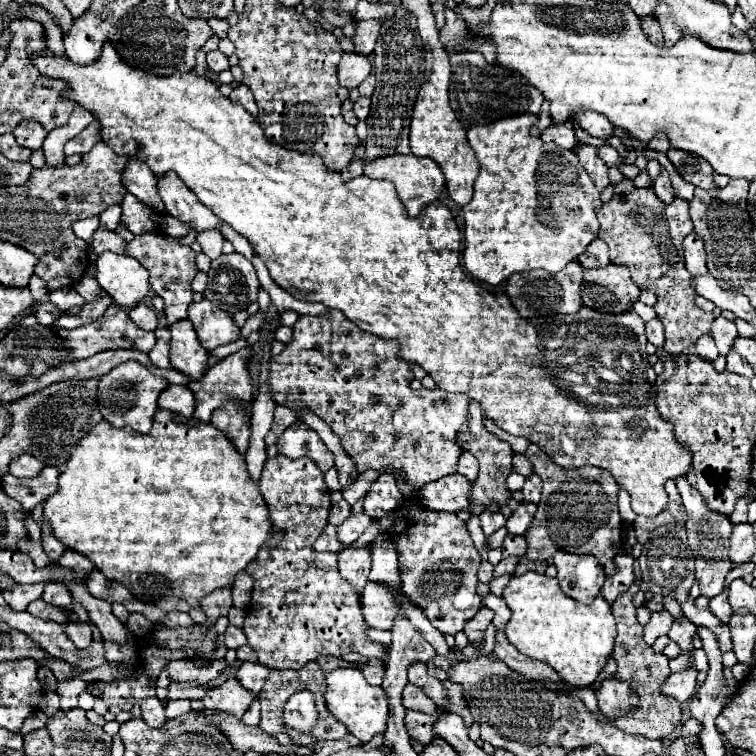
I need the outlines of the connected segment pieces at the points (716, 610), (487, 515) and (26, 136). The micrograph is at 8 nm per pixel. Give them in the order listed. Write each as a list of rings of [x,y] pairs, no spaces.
[[[725,588],[719,595],[710,599],[709,608],[722,623],[728,624],[733,613],[728,602],[728,589]]]
[[[484,511],[484,513],[480,515],[480,521],[482,521],[482,531],[484,531],[486,537],[490,537],[496,529],[500,529],[500,527],[506,525],[504,515],[498,513],[498,511],[496,511],[496,513],[494,513],[494,511]]]
[[[22,121],[14,129],[16,141],[20,141],[22,147],[28,147],[28,149],[34,149],[34,151],[42,147],[46,135],[48,135],[48,131],[44,127],[40,127],[38,121]]]

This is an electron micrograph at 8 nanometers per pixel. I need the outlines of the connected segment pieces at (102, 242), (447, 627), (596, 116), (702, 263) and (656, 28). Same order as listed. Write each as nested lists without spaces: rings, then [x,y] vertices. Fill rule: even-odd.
[[[98,227],[90,239],[90,247],[96,255],[104,253],[104,249],[114,251],[114,253],[124,253],[124,239],[118,237],[114,231],[106,229],[106,227]]]
[[[400,505],[398,521],[390,529],[390,537],[396,543],[400,555],[402,587],[406,597],[420,605],[432,625],[444,635],[456,635],[482,607],[482,599],[476,593],[478,567],[482,557],[478,555],[466,521],[456,513],[438,513],[424,505]]]
[[[586,111],[586,113],[576,113],[572,117],[576,123],[580,123],[580,127],[590,133],[592,137],[598,137],[598,139],[610,139],[614,135],[614,125],[612,121],[608,123],[608,117],[600,115],[600,113],[592,113],[592,111]]]
[[[690,233],[684,239],[684,261],[686,261],[686,269],[692,275],[706,275],[708,267],[706,267],[706,251],[704,251],[704,241],[700,241],[700,237],[696,233]]]
[[[646,15],[642,17],[642,29],[644,33],[654,41],[654,43],[662,43],[662,33],[660,33],[660,25],[656,25],[656,19]]]

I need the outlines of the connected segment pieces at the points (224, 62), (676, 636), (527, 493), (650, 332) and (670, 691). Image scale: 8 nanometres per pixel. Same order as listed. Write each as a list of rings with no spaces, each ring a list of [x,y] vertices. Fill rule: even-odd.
[[[210,51],[210,53],[206,55],[206,61],[208,61],[208,67],[210,67],[214,73],[220,73],[220,71],[224,71],[224,69],[230,69],[228,57],[226,57],[224,53],[220,53],[220,51]]]
[[[674,619],[674,625],[672,625],[672,629],[668,631],[668,637],[670,637],[672,641],[676,641],[682,651],[692,651],[692,649],[694,649],[694,647],[692,647],[692,637],[696,635],[696,631],[698,631],[698,627],[692,625],[688,619],[684,619],[684,621]]]
[[[532,473],[524,487],[522,487],[522,493],[524,493],[524,501],[526,503],[538,503],[540,501],[540,493],[542,493],[542,481],[540,477],[536,477],[536,473]]]
[[[654,319],[654,321],[648,321],[646,323],[646,337],[650,343],[654,343],[656,347],[662,347],[664,345],[664,325]]]
[[[692,667],[684,669],[684,671],[678,671],[678,673],[672,673],[666,679],[666,683],[662,687],[662,693],[666,697],[674,697],[680,703],[684,703],[696,691],[696,675],[698,675],[698,671],[692,669]]]

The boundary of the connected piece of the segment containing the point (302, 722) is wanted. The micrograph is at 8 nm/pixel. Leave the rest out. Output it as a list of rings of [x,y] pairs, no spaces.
[[[308,691],[294,693],[284,707],[284,723],[300,733],[310,733],[318,725],[318,709],[314,695]]]

